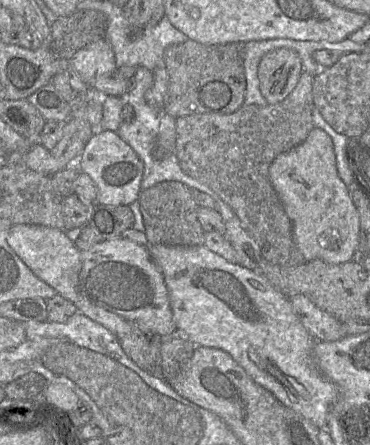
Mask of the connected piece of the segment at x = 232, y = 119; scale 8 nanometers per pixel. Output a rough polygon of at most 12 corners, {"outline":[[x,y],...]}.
{"outline":[[313,76],[277,104],[176,118],[174,155],[262,258],[306,261],[268,172],[314,128]]}

